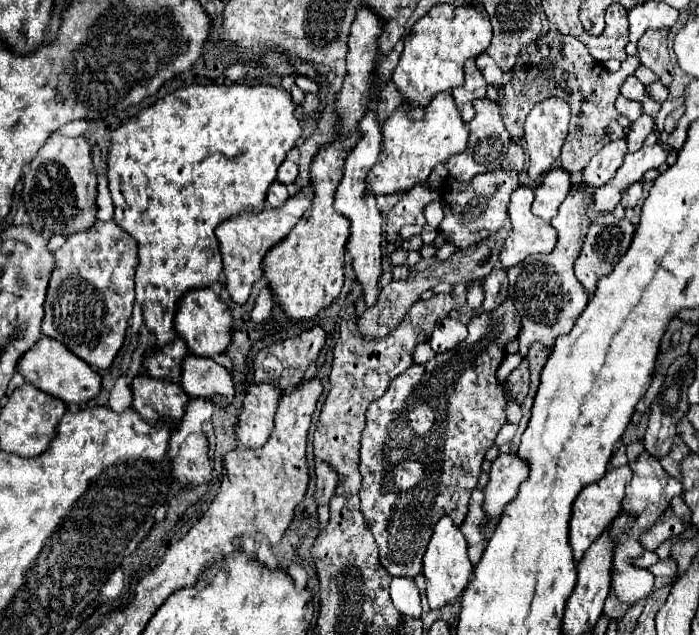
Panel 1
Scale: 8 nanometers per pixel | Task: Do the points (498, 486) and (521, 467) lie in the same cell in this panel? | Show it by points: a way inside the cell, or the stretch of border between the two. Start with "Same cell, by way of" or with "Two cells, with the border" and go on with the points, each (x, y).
Same cell, by way of (505, 474)

